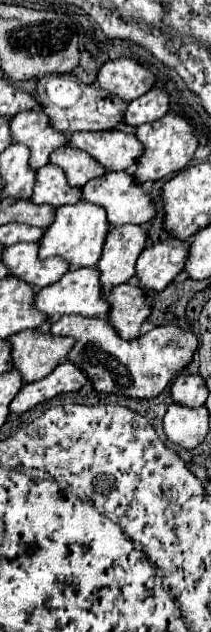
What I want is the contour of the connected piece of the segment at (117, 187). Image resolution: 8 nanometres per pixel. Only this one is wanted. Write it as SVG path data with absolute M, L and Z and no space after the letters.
M109 171L109 173L101 175L99 179L93 179L85 187L81 187L81 193L83 193L83 201L101 205L107 211L109 227L127 225L127 223L143 225L155 215L155 207L153 207L149 195L139 185L135 185L131 181L131 175L125 171Z

